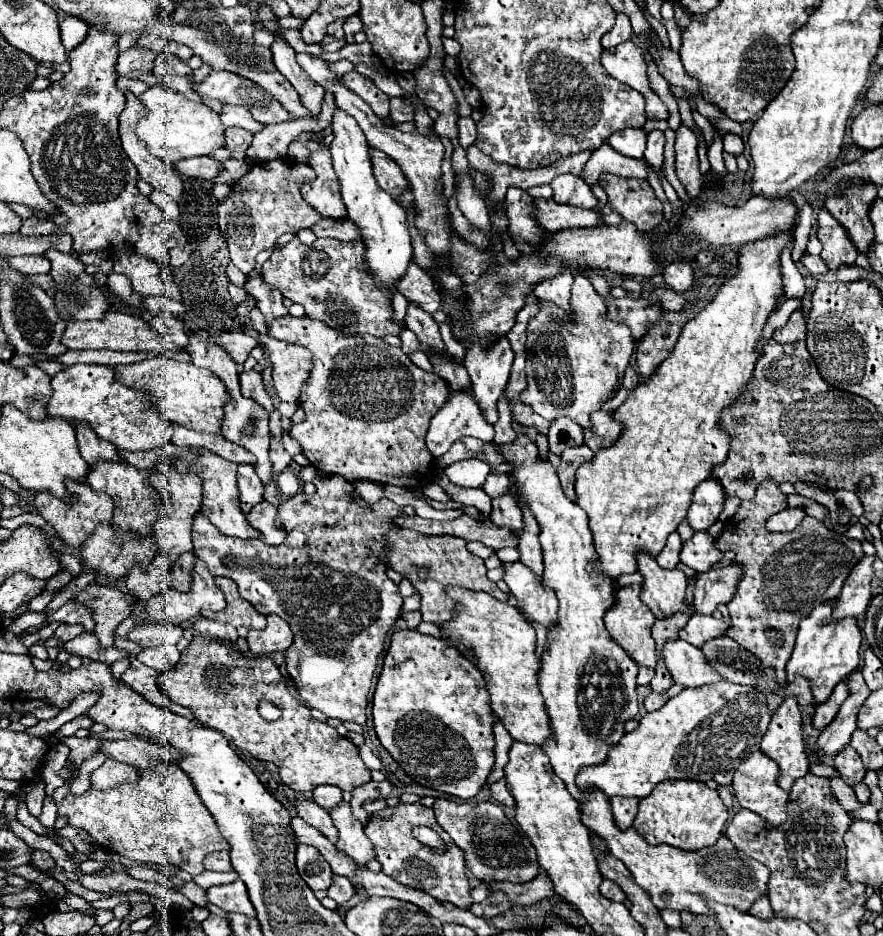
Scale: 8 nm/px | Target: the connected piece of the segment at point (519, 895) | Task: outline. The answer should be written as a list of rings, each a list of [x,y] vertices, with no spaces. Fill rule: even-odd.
[[[540,870],[540,874],[534,880],[526,882],[522,886],[494,886],[494,884],[490,884],[490,886],[492,886],[492,892],[496,892],[496,890],[506,892],[516,902],[516,906],[532,906],[532,904],[552,898],[556,894],[554,884],[544,870]]]

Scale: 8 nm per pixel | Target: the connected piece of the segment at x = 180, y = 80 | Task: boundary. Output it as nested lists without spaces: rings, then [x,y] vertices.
[[[167,74],[162,77],[162,84],[168,88],[179,90],[184,96],[196,102],[202,102],[202,98],[191,88],[191,85],[184,76],[172,76]]]

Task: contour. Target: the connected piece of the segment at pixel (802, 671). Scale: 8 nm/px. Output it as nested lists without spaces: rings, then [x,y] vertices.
[[[824,602],[822,606],[816,606],[814,612],[808,618],[802,618],[798,636],[796,636],[796,646],[792,652],[792,658],[786,664],[786,680],[794,682],[794,676],[804,676],[810,682],[812,696],[814,696],[814,706],[824,704],[828,696],[832,694],[834,686],[850,672],[858,668],[860,662],[860,642],[862,642],[862,632],[856,626],[854,618],[844,618],[838,624],[828,624],[826,620],[830,618],[834,610],[834,602]]]

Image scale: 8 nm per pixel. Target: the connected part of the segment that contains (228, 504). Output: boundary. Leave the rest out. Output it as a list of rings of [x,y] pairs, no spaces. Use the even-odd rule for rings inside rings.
[[[196,448],[198,456],[194,460],[182,460],[174,458],[174,464],[178,466],[178,472],[194,472],[202,480],[202,514],[208,516],[208,520],[222,532],[238,538],[260,538],[260,534],[248,526],[246,514],[242,514],[242,508],[238,506],[238,486],[236,486],[236,464],[228,462],[216,454],[212,454],[206,448]]]

